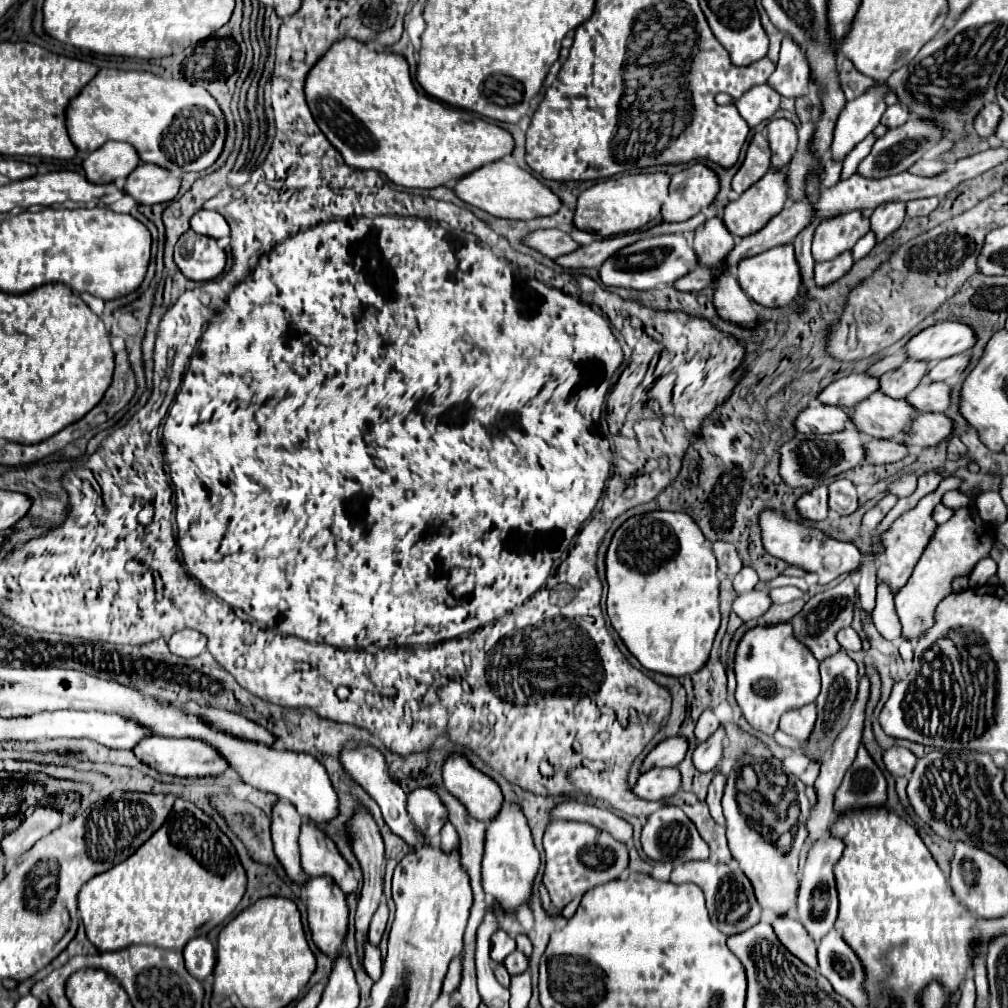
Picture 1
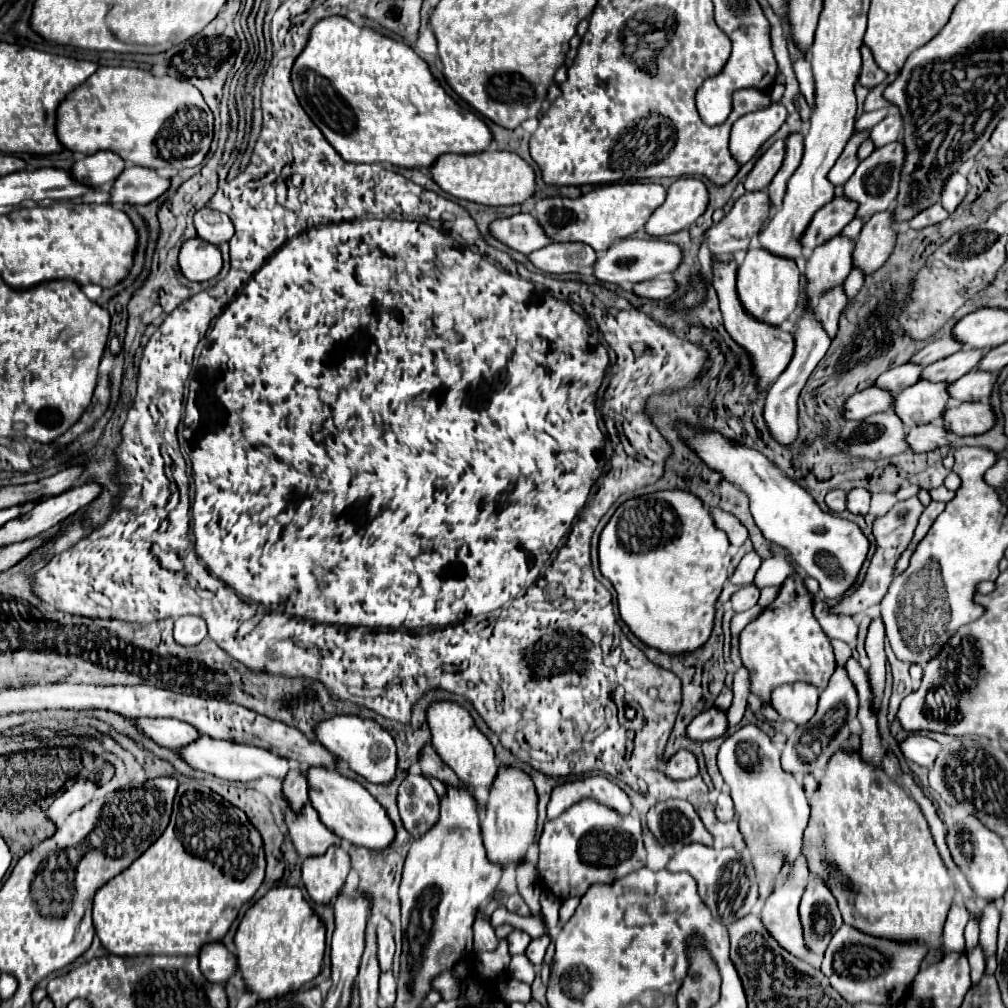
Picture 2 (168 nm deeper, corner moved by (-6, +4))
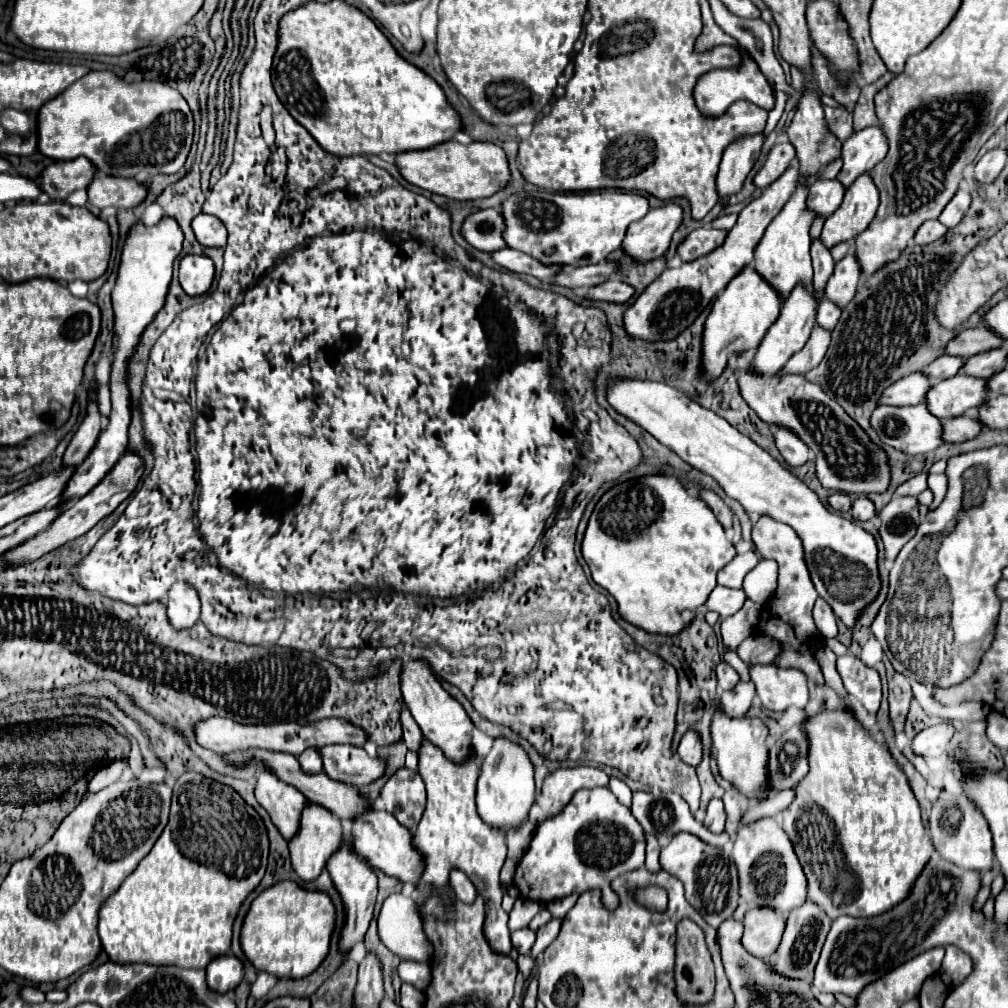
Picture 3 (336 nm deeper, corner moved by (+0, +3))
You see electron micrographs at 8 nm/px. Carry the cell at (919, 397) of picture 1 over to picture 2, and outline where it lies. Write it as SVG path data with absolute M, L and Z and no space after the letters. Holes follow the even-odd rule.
M970 371L962 375L960 379L948 383L946 391L952 401L964 403L964 401L986 401L992 387L996 383L996 375L986 371Z

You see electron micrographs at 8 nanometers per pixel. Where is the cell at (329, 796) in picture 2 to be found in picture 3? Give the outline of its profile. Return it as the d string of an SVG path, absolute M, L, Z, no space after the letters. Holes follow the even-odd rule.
M386 810L372 812L372 816L368 816L368 820L360 820L360 824L350 824L350 838L352 848L384 874L400 880L402 884L416 884L420 880L424 860L412 844L412 832L406 826L400 826L400 822Z

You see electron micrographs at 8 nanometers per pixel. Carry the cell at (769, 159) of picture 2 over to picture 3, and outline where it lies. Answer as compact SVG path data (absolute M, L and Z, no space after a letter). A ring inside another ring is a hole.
M784 142L784 144L776 144L770 154L768 154L768 160L766 164L762 166L762 170L756 174L754 178L754 184L758 188L766 188L770 186L774 180L778 180L786 168L790 166L790 162L796 158L796 152L794 152L794 146L790 142Z

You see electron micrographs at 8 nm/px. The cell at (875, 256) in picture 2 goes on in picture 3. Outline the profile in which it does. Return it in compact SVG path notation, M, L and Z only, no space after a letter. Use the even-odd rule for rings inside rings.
M850 252L836 264L834 274L826 284L826 298L834 302L838 308L844 308L856 294L858 282L860 282L860 266L856 264L856 258Z

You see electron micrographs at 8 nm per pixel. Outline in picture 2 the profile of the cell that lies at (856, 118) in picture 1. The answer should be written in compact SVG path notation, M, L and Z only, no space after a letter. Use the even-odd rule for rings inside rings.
M852 131L852 137L848 139L842 155L838 157L836 165L830 171L830 181L834 185L844 185L846 179L850 179L850 175L854 173L854 169L858 167L858 147L862 145L862 141L866 141L870 137L870 131Z

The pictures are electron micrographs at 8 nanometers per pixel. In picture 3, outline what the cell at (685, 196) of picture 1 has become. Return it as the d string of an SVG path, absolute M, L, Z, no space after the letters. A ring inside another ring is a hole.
M676 204L648 212L644 218L630 224L622 242L622 252L638 262L650 262L664 256L680 222L682 208Z

